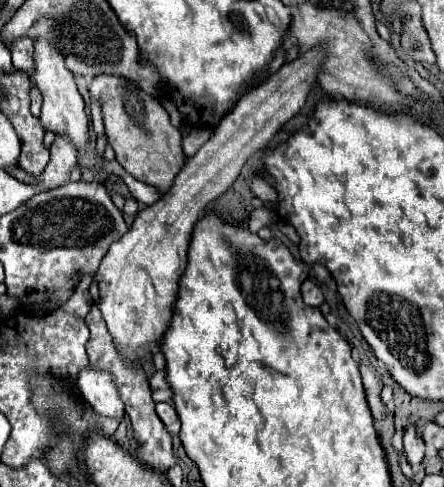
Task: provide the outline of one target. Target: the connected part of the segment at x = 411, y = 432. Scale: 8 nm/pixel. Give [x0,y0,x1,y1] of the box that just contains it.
[403,426,425,466]

